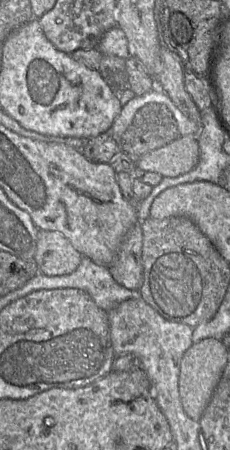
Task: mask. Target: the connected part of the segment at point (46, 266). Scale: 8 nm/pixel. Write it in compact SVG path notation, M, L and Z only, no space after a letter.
M40 230L34 262L41 274L62 276L74 272L83 255L58 231Z

